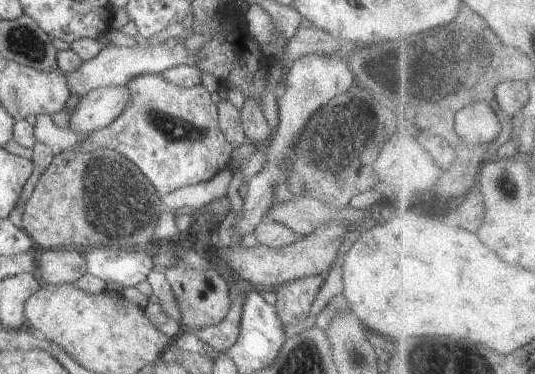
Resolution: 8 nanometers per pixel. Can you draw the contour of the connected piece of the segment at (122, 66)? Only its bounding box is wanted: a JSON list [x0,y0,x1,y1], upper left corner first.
[65,43,199,99]

